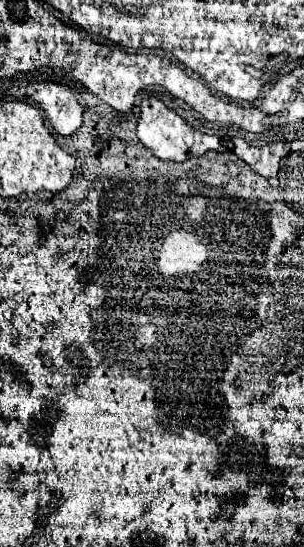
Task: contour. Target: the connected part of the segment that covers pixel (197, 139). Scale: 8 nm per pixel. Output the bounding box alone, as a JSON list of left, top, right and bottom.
[138,98,210,162]

